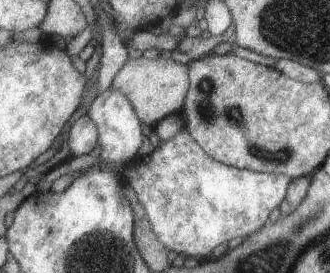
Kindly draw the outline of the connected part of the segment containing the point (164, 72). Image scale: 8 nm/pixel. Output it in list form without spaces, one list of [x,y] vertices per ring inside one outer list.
[[[141,56],[138,59],[130,58],[124,63],[124,67],[116,73],[112,87],[130,101],[140,121],[154,129],[161,119],[182,113],[189,83],[188,64],[167,60],[162,56],[153,60]]]

